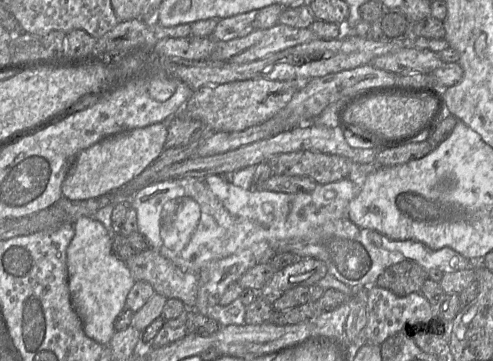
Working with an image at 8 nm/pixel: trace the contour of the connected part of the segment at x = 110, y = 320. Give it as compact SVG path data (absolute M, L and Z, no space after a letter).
M82 216L73 223L73 227L75 234L67 248L68 287L71 304L82 322L86 336L99 344L107 345L116 332L115 320L126 306L127 295L136 280L126 263L115 255L112 247L112 234L102 223L93 216Z

